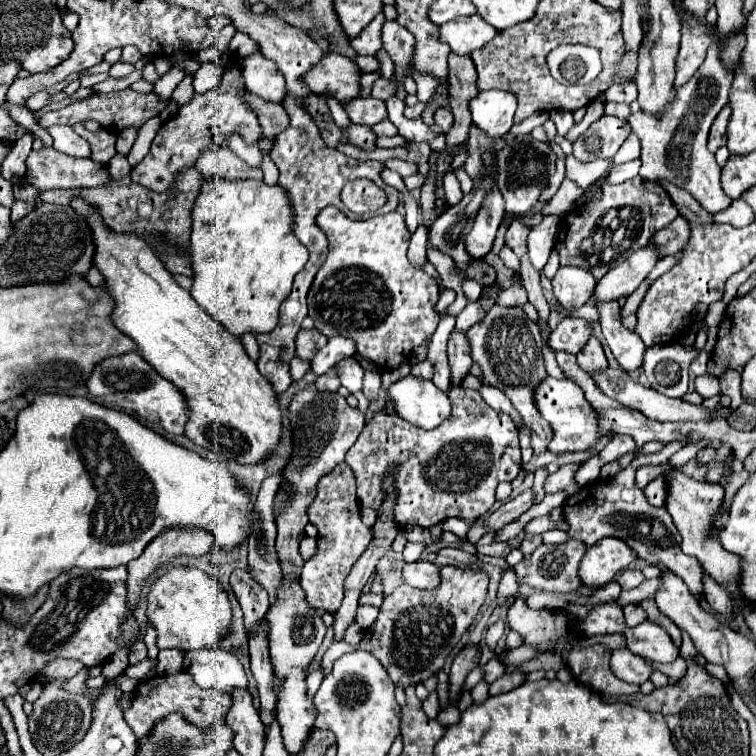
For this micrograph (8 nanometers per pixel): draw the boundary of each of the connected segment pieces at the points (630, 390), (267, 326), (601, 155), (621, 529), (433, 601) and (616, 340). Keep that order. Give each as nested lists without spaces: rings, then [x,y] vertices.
[[[608,367],[606,373],[602,375],[592,375],[592,379],[596,381],[596,385],[600,387],[600,391],[616,401],[620,401],[622,405],[630,407],[630,409],[636,409],[636,411],[642,411],[646,417],[650,419],[656,419],[656,421],[716,421],[716,419],[726,419],[726,421],[736,421],[740,419],[740,413],[732,411],[730,405],[722,407],[722,405],[716,405],[712,409],[704,407],[704,405],[692,405],[684,399],[670,399],[670,397],[664,397],[662,393],[654,391],[652,387],[644,387],[640,385],[638,381],[634,381],[628,373],[624,373],[622,369],[612,369]]]
[[[220,175],[206,177],[192,209],[190,255],[194,269],[194,285],[190,295],[194,301],[232,335],[268,333],[278,323],[278,309],[290,295],[292,279],[308,261],[308,249],[294,235],[294,207],[282,185],[266,185],[258,179],[224,179]]]
[[[602,115],[596,123],[588,127],[586,133],[582,133],[574,141],[574,157],[582,163],[612,157],[618,153],[628,135],[630,135],[628,121]]]
[[[672,443],[666,445],[658,453],[648,453],[648,455],[636,455],[636,459],[622,469],[616,477],[612,477],[606,483],[588,483],[582,487],[582,491],[574,497],[570,497],[564,503],[564,519],[570,525],[568,533],[572,539],[584,541],[588,547],[598,543],[604,537],[620,537],[626,539],[626,543],[638,553],[640,559],[646,559],[650,565],[666,567],[668,571],[676,573],[690,589],[690,593],[702,601],[704,599],[704,585],[702,585],[702,565],[698,559],[684,555],[682,553],[682,537],[666,509],[654,507],[648,503],[646,495],[642,489],[634,485],[634,473],[640,465],[658,465],[660,459],[670,459],[684,443]]]
[[[442,565],[440,585],[434,589],[414,589],[400,585],[390,597],[384,599],[376,623],[364,633],[358,649],[374,653],[386,667],[394,685],[418,685],[436,675],[460,641],[462,633],[476,619],[488,593],[488,573],[472,567]]]
[[[608,301],[608,303],[596,303],[596,309],[600,313],[600,325],[602,325],[602,333],[604,339],[612,351],[612,355],[616,357],[616,361],[620,363],[620,367],[624,371],[636,371],[642,365],[642,355],[644,355],[644,343],[642,339],[626,329],[620,323],[620,305],[618,301]]]

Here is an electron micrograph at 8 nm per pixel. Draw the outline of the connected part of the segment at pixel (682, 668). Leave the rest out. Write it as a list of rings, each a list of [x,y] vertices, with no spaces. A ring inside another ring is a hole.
[[[680,656],[674,661],[674,663],[671,664],[662,664],[662,663],[651,661],[649,659],[646,660],[648,661],[648,663],[650,663],[650,666],[654,670],[661,671],[669,678],[674,678],[676,680],[681,679],[687,671],[687,664],[685,660],[682,659]]]

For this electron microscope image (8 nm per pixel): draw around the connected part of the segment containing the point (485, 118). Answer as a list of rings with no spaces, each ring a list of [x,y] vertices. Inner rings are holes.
[[[480,91],[474,103],[470,103],[472,123],[482,127],[482,131],[486,131],[490,137],[502,137],[514,125],[516,107],[518,99],[510,91]]]

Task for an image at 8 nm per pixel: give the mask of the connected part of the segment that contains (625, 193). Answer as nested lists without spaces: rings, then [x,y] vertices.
[[[634,177],[620,185],[606,185],[602,191],[604,195],[600,201],[590,203],[584,211],[572,209],[562,219],[556,243],[560,265],[588,269],[596,281],[602,279],[612,267],[622,263],[630,251],[646,245],[654,233],[678,217],[678,207],[660,183]]]

